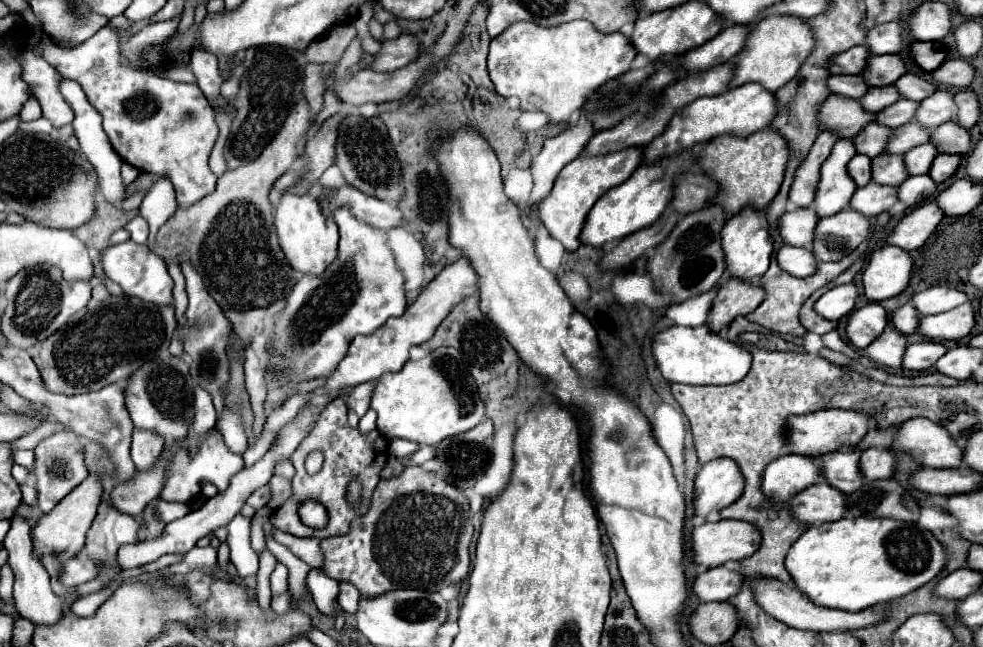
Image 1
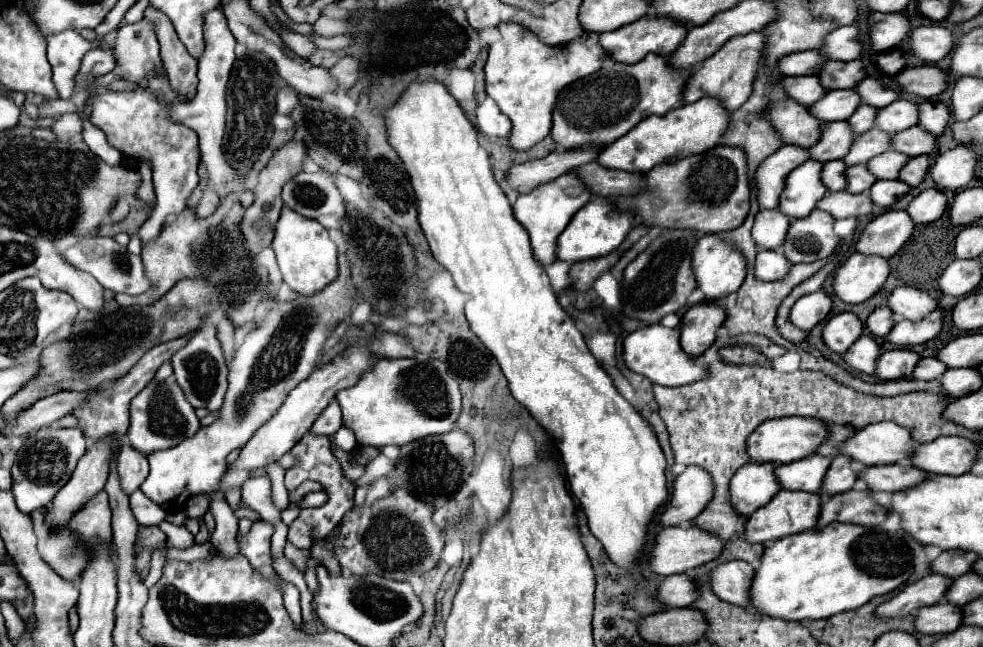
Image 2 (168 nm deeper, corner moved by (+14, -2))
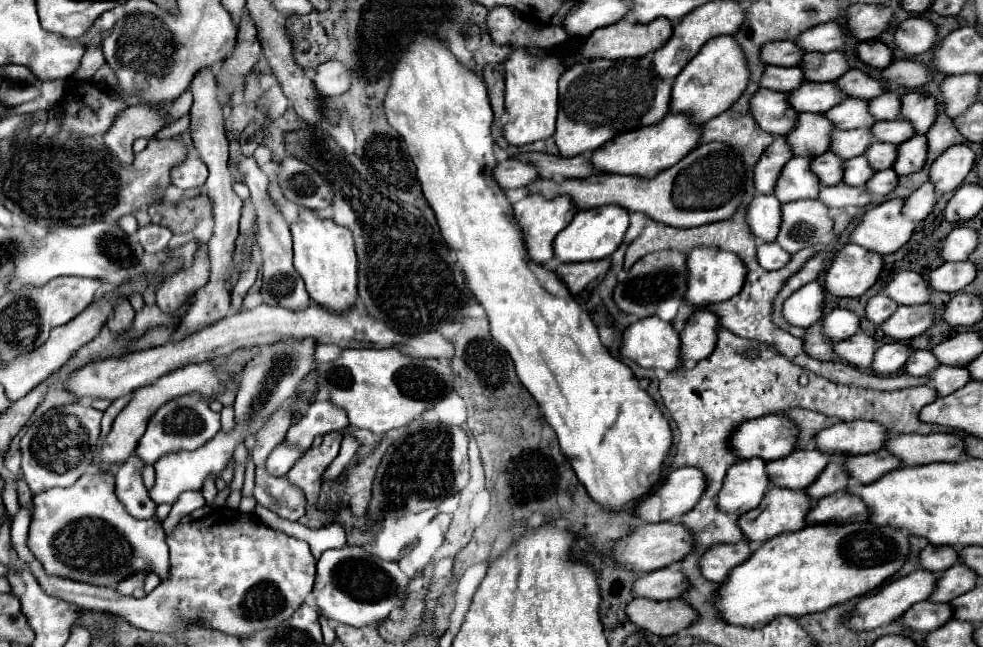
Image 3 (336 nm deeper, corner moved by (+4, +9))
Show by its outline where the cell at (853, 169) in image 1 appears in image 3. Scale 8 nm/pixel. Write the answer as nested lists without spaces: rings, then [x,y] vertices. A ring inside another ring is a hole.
[[[832,152],[812,158],[812,172],[818,176],[820,186],[834,186],[842,182],[842,160]]]

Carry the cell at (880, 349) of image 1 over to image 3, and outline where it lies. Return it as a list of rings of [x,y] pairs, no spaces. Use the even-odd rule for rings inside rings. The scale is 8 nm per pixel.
[[[858,332],[842,342],[836,342],[834,352],[840,356],[840,360],[848,362],[850,366],[870,368],[874,352],[876,352],[876,342],[868,334]]]

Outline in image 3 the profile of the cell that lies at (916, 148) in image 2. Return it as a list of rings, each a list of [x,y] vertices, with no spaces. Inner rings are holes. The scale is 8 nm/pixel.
[[[902,118],[874,122],[870,132],[874,134],[874,138],[878,142],[888,142],[888,144],[896,144],[896,146],[914,136],[914,128],[910,126],[910,122],[906,122]]]

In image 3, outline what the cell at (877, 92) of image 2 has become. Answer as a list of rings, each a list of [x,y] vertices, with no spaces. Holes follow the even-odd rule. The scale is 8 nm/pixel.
[[[848,70],[846,74],[842,74],[842,78],[838,78],[836,86],[844,92],[844,96],[848,98],[876,98],[882,94],[882,84],[870,76],[866,76],[860,70]]]

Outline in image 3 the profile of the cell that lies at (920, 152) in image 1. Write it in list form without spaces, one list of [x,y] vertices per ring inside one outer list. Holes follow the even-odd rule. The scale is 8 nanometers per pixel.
[[[874,142],[874,144],[868,146],[864,156],[866,156],[870,168],[880,172],[880,170],[886,170],[886,168],[892,168],[892,164],[896,160],[896,146],[884,144],[884,142]]]

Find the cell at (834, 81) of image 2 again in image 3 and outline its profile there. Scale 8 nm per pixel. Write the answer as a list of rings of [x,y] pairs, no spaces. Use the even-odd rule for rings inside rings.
[[[806,52],[798,68],[802,68],[806,80],[834,82],[834,78],[838,80],[848,70],[848,62],[842,52],[826,52],[826,54]],[[824,78],[830,78],[830,80],[824,80]]]

